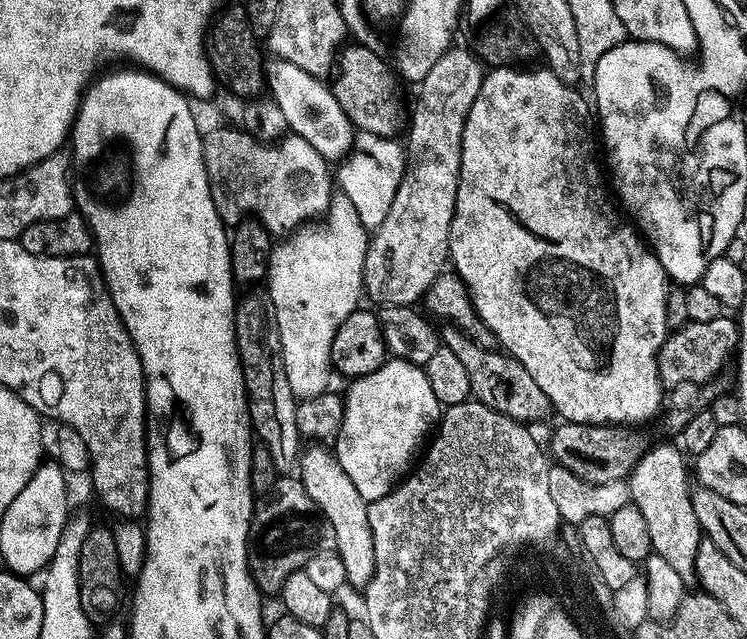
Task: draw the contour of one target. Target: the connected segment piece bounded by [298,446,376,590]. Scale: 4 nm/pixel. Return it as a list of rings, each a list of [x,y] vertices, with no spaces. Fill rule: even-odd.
[[[305,447],[298,460],[299,468],[305,494],[316,503],[317,510],[328,519],[328,524],[332,527],[332,536],[336,539],[334,551],[342,558],[342,566],[346,566],[348,584],[356,587],[356,590],[364,589],[370,582],[376,565],[374,534],[370,534],[368,517],[369,501],[364,500],[362,494],[358,494],[354,482],[350,482],[346,470],[342,470],[342,466],[336,461],[335,451],[327,447]]]

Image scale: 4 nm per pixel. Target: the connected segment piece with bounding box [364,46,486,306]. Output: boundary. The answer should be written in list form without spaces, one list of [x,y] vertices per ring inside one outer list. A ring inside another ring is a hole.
[[[459,46],[448,49],[438,62],[429,64],[423,73],[424,81],[420,84],[420,93],[416,96],[416,105],[412,108],[412,125],[408,128],[406,141],[407,164],[404,176],[397,186],[389,214],[371,233],[364,262],[364,291],[367,299],[372,299],[376,306],[389,304],[415,305],[416,299],[427,293],[428,287],[445,271],[449,263],[448,235],[452,225],[452,215],[456,212],[456,195],[460,181],[460,155],[462,154],[462,134],[470,106],[478,98],[478,90],[486,75],[485,65],[475,51]]]

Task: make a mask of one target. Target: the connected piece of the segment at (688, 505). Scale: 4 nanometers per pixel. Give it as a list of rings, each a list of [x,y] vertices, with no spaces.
[[[653,443],[632,468],[632,475],[627,477],[626,483],[631,503],[646,518],[652,552],[666,558],[670,567],[678,572],[678,578],[692,582],[696,580],[696,559],[702,533],[692,505],[689,465],[688,468],[684,465],[686,457],[683,451],[672,444]]]

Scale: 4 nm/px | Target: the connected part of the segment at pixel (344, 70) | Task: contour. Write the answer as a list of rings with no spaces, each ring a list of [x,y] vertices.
[[[355,42],[349,43],[339,53],[338,67],[334,72],[336,81],[331,81],[330,87],[332,93],[338,98],[338,106],[344,111],[348,121],[352,123],[353,129],[392,138],[397,135],[395,132],[400,128],[400,92],[396,89],[396,80],[392,77],[392,72],[388,69],[384,58],[381,53],[371,52],[370,49]]]

